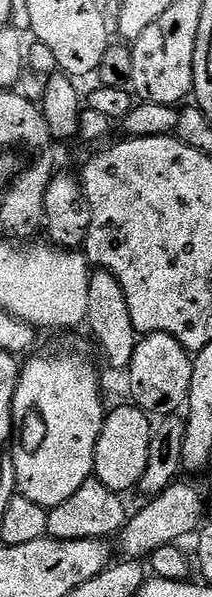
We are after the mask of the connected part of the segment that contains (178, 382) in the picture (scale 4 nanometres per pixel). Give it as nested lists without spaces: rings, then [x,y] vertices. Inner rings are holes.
[[[147,334],[138,341],[127,371],[129,394],[139,409],[150,416],[173,416],[189,401],[193,358],[169,334]]]

